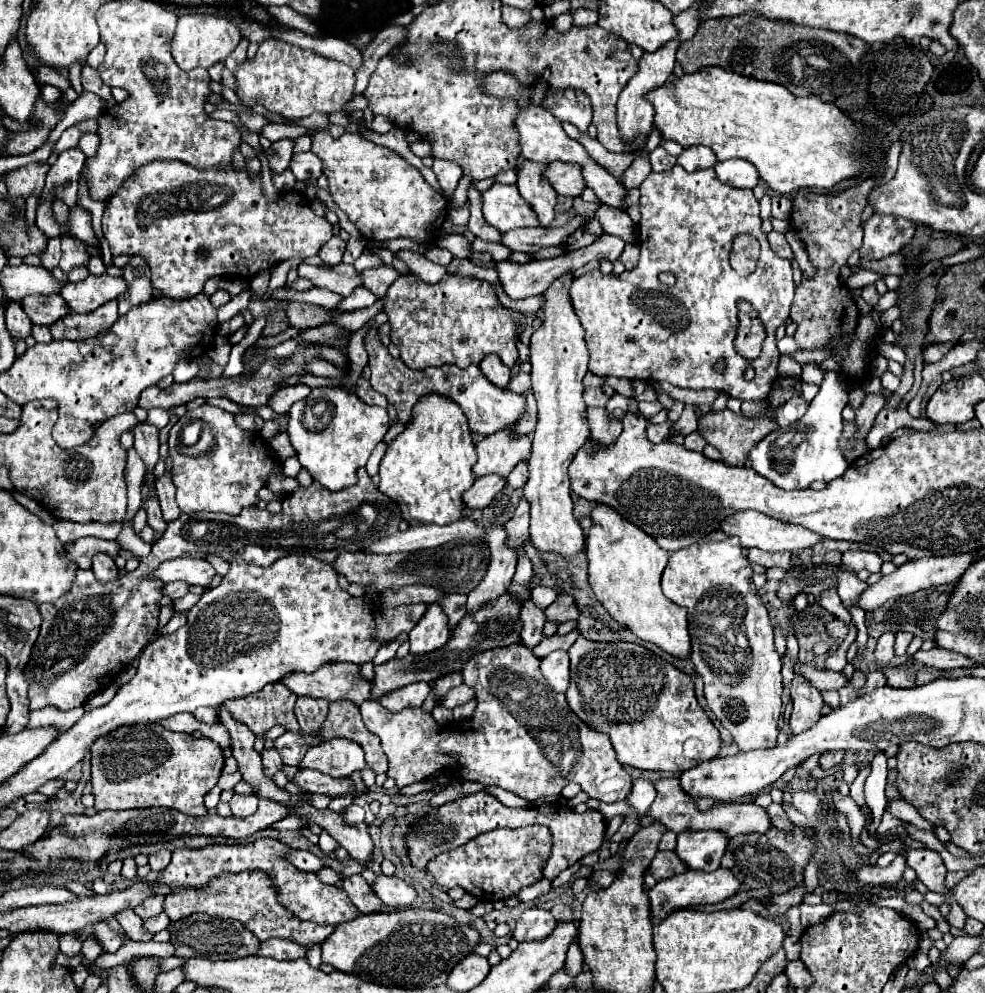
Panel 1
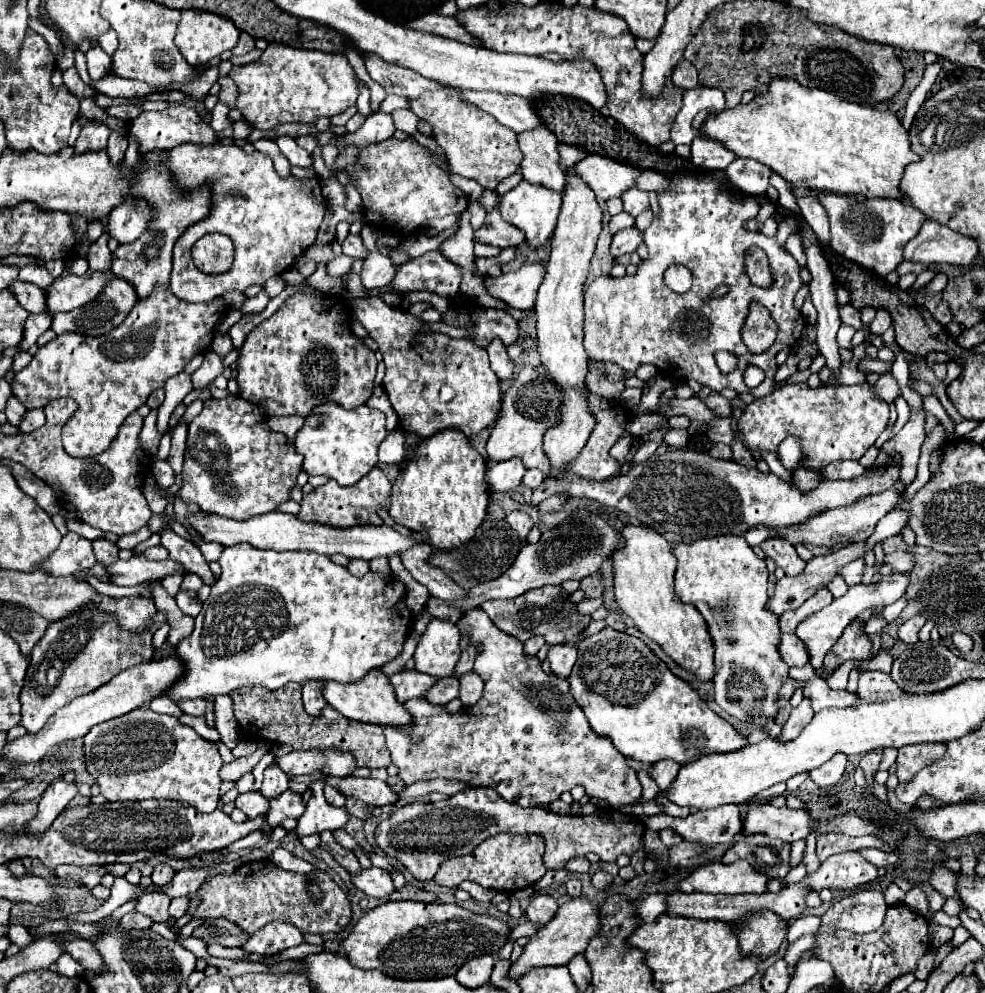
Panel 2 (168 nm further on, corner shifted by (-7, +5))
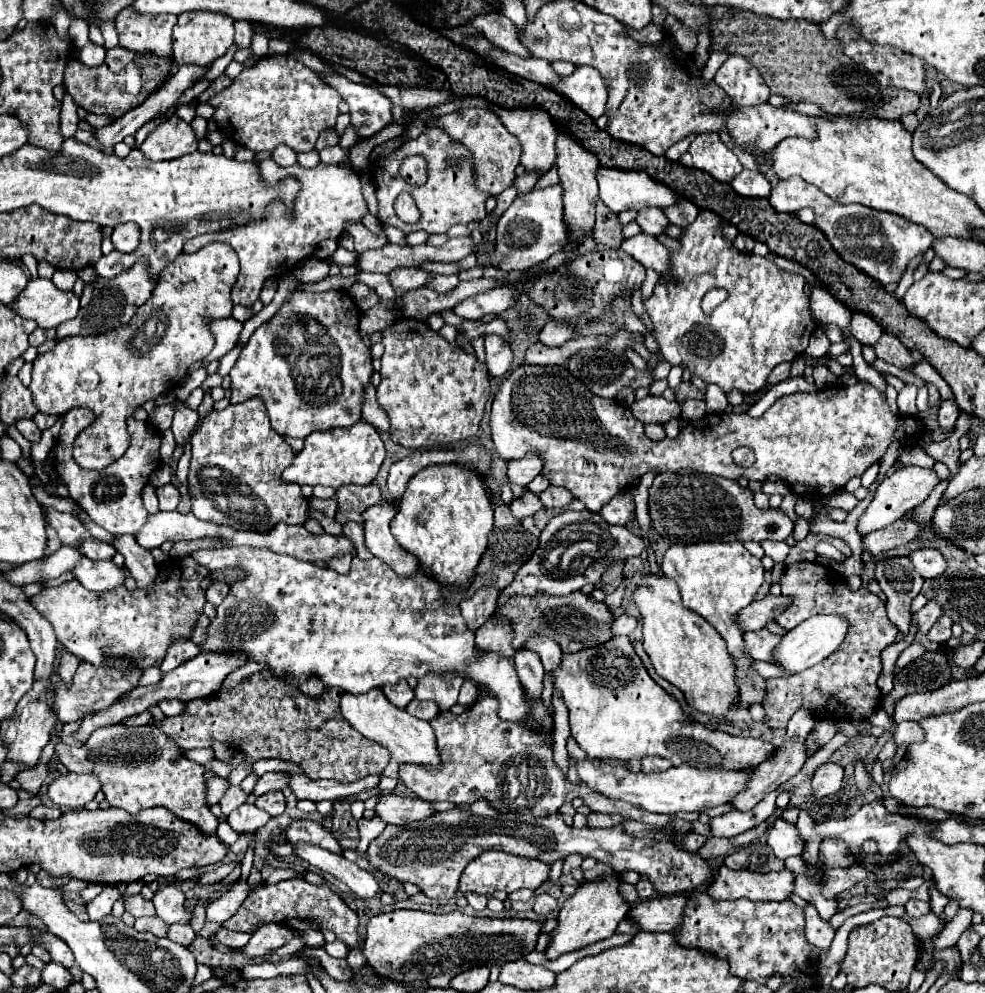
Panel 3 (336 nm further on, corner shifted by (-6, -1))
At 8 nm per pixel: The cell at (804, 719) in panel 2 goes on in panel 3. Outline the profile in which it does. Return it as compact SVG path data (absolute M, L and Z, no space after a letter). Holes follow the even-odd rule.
M795 739L783 741L783 745L775 751L773 759L761 763L761 767L753 771L753 781L749 781L749 789L745 789L745 793L737 793L737 797L733 797L729 805L737 811L753 809L767 793L775 791L779 785L797 775L805 761L807 755L803 743Z

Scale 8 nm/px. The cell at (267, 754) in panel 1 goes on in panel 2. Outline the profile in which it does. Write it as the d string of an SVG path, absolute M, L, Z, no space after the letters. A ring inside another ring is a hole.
M276 761L270 763L264 771L264 781L262 781L262 787L260 787L260 793L266 797L266 799L272 799L272 797L278 797L280 793L284 793L288 789L288 781L290 777L286 777L286 773L276 767Z

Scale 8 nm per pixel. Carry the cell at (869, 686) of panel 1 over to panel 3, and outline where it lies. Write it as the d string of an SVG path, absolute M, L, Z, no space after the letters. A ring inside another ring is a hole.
M756 660L754 661L753 666L765 679L783 677L783 675L787 675L787 671L782 667L768 662Z

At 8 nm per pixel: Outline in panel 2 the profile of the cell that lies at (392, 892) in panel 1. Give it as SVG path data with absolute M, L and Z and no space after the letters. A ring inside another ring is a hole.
M378 867L362 869L358 875L352 875L354 885L366 893L366 897L382 899L394 891L394 883L390 879L390 873Z

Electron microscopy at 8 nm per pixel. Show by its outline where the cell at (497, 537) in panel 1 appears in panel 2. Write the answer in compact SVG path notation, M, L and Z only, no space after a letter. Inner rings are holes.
M514 511L514 513L506 515L504 521L510 523L510 527L514 527L514 531L518 531L518 539L522 539L522 545L526 545L526 535L534 527L532 519L522 511Z

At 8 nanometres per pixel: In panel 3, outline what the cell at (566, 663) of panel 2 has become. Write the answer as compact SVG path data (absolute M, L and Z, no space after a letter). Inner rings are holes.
M533 635L529 637L529 641L525 645L521 645L521 649L529 649L529 651L537 651L537 655L541 657L541 663L545 667L545 671L555 671L561 663L561 649L559 645L549 639L549 637L541 637L541 635Z

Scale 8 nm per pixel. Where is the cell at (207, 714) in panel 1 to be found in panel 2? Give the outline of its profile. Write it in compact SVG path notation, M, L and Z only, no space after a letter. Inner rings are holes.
M188 699L188 701L178 703L178 707L184 713L188 713L188 715L196 715L196 717L204 717L206 715L206 703L204 703L204 699Z

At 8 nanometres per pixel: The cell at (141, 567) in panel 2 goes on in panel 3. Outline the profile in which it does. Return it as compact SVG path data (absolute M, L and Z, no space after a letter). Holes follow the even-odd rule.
M83 557L71 573L89 591L109 591L123 585L123 571L113 561L91 561Z

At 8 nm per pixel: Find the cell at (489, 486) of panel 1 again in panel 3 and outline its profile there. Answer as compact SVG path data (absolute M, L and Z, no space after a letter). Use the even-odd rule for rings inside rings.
M529 453L523 459L515 459L509 461L509 471L507 477L511 483L517 483L521 487L527 487L529 481L533 481L539 473L541 473L543 465L541 465L541 457L537 457L535 453Z

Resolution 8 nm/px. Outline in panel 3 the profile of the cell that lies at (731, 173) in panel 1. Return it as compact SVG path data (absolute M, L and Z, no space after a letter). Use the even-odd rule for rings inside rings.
M743 169L735 179L733 179L733 189L741 193L743 197L769 197L771 185L763 173Z

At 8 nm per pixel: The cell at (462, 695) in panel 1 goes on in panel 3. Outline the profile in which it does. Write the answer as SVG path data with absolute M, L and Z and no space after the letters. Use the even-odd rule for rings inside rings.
M413 699L413 701L405 707L405 711L411 713L413 717L425 719L425 721L431 721L433 717L439 715L439 707L437 707L433 701L417 701L417 699Z

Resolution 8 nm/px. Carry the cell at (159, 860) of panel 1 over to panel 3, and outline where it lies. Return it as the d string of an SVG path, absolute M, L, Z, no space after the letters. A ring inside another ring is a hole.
M167 885L159 889L153 897L157 915L167 923L191 923L193 913L185 909L185 895L179 887Z

